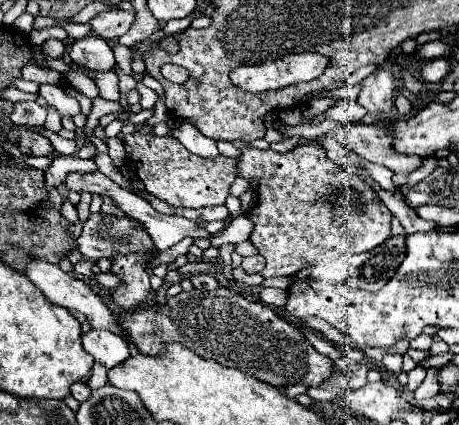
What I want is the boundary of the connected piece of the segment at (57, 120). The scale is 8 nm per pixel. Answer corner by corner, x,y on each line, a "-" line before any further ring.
47,109
49,111
49,115
47,115
47,121
45,121
45,129
49,129
49,131
53,131
53,133
59,133
61,129
63,129
63,125
61,125
61,115
55,111
55,109

